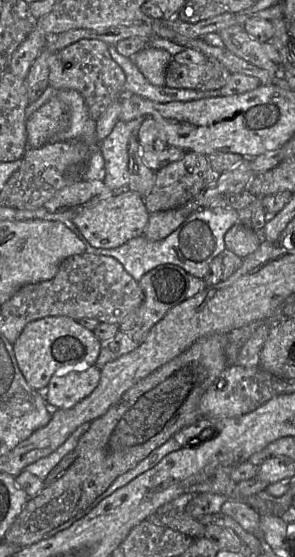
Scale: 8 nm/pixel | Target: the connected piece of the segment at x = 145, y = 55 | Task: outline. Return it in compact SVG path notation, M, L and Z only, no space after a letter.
M146 47L133 57L134 65L140 73L154 86L165 86L165 73L172 56L162 49Z

